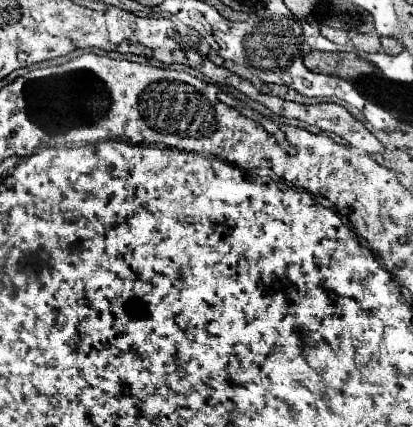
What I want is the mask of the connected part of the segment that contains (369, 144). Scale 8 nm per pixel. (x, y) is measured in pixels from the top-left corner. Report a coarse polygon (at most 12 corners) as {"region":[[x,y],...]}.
{"region":[[259,94],[273,114],[297,118],[377,154],[383,144],[339,104],[297,104]]}

